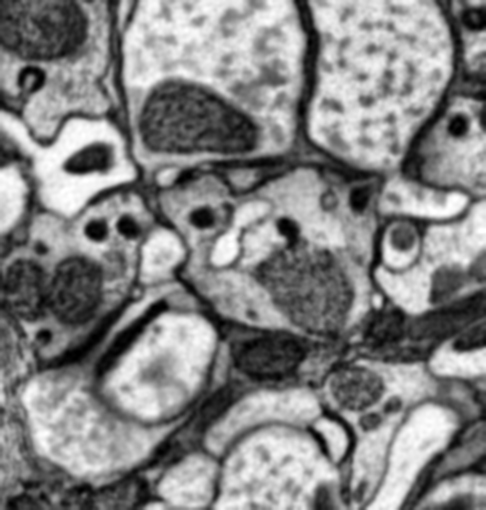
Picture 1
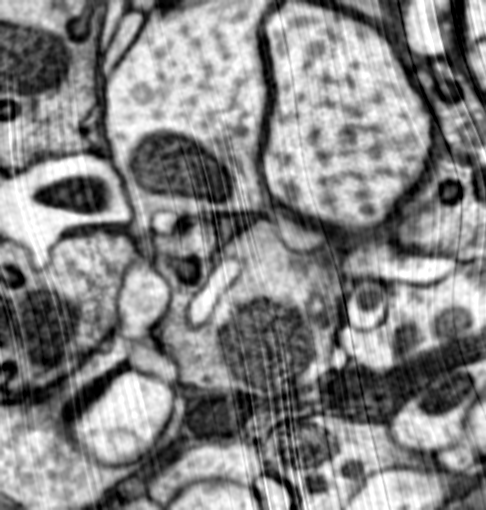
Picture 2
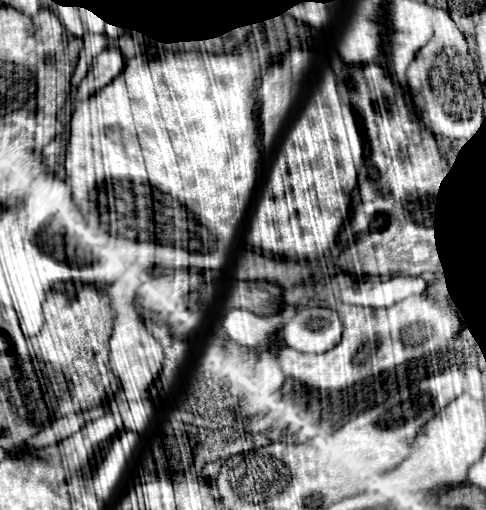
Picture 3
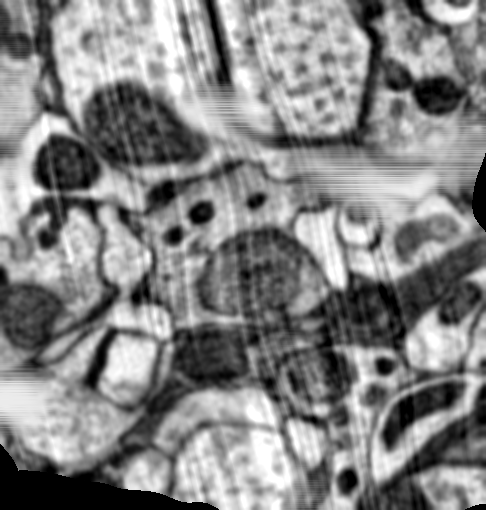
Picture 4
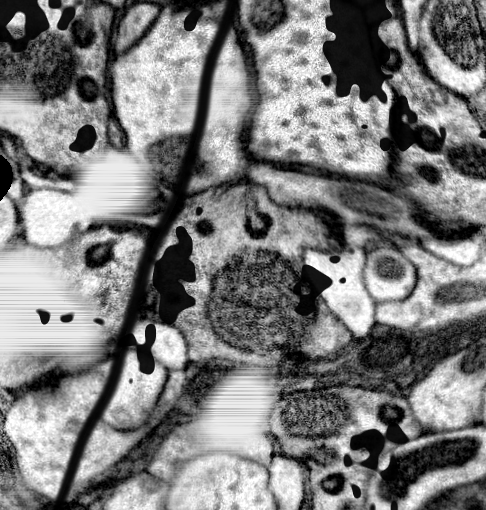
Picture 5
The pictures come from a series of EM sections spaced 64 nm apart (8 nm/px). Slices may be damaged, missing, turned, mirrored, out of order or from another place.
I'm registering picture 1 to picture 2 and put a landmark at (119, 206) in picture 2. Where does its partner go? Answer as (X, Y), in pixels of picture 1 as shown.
(131, 165)

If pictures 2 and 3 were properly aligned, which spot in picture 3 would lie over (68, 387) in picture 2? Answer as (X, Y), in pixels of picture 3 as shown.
(71, 448)

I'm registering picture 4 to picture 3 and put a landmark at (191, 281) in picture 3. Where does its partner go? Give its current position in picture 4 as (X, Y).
(197, 195)

